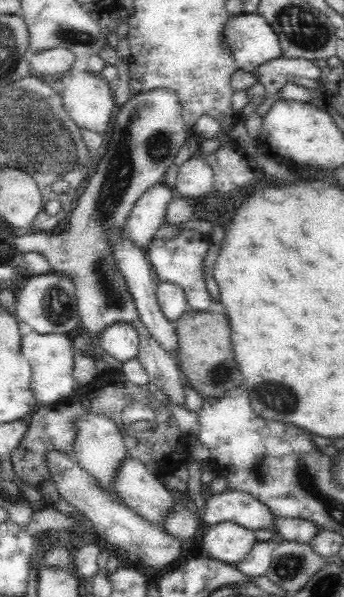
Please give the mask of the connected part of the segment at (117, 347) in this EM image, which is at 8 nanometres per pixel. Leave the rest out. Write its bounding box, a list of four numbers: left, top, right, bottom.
[98,322,138,362]

